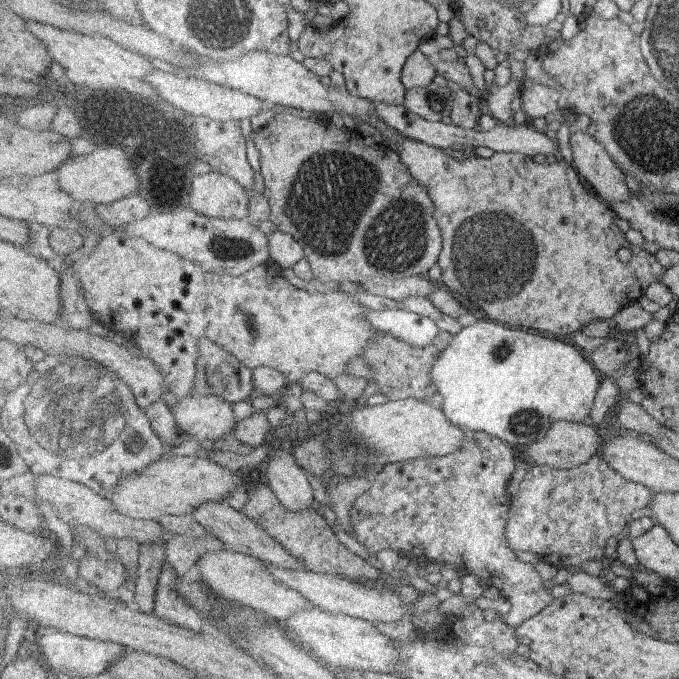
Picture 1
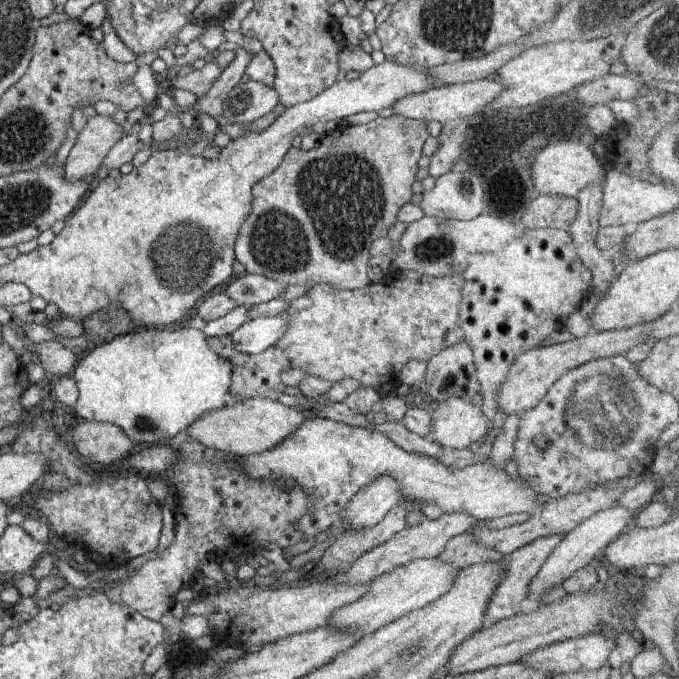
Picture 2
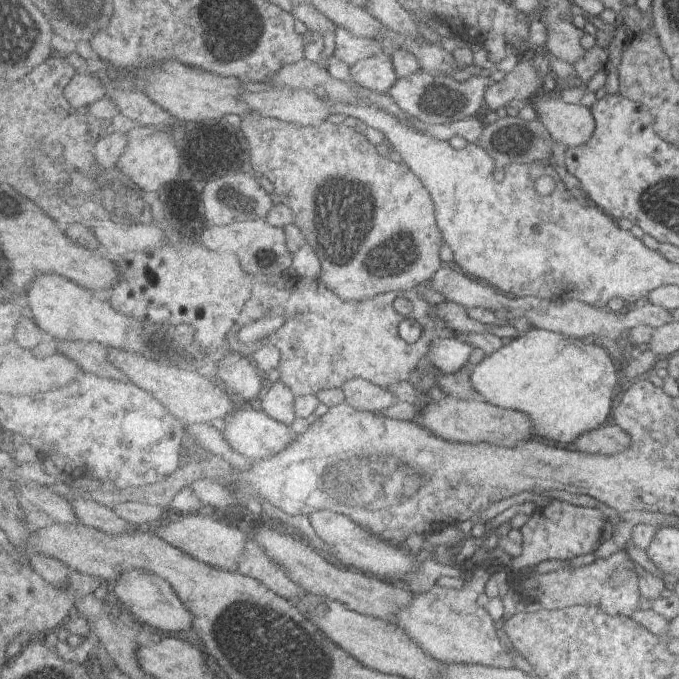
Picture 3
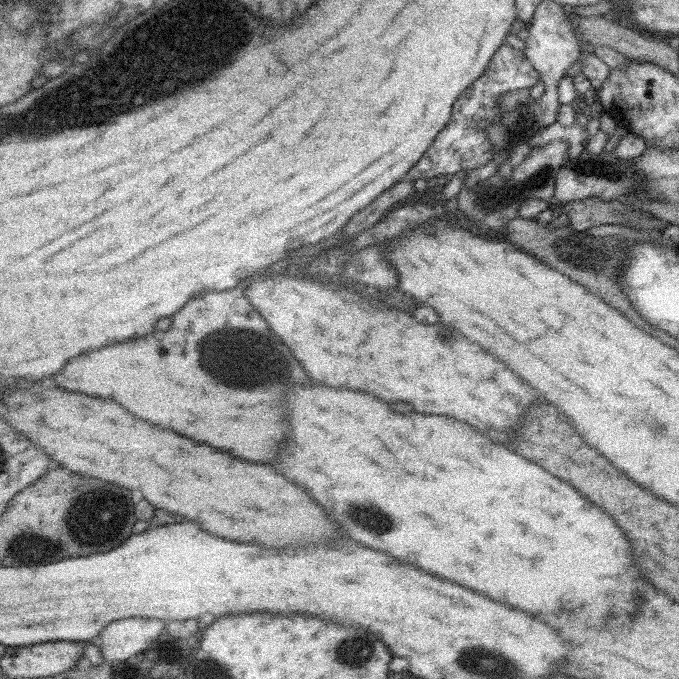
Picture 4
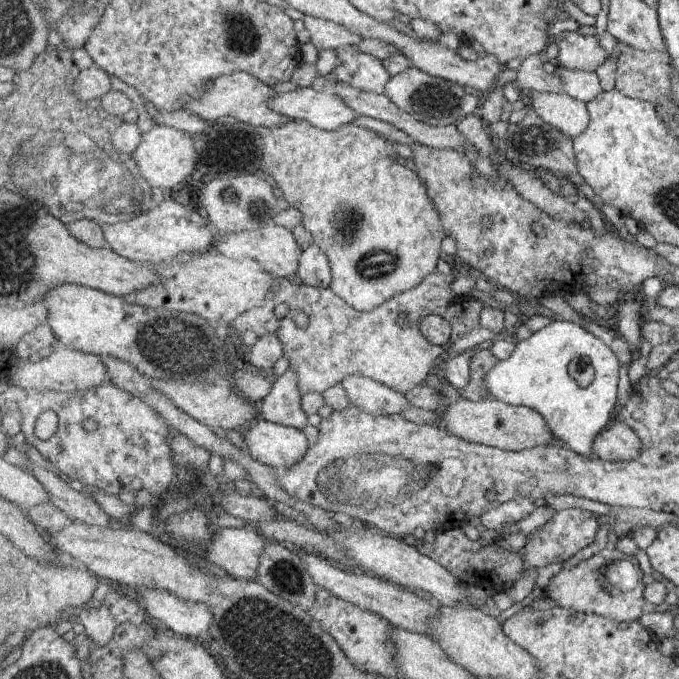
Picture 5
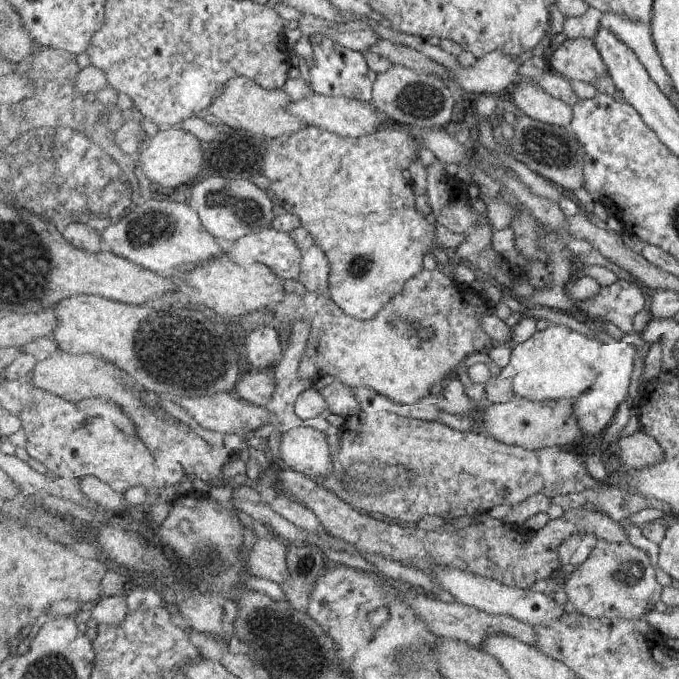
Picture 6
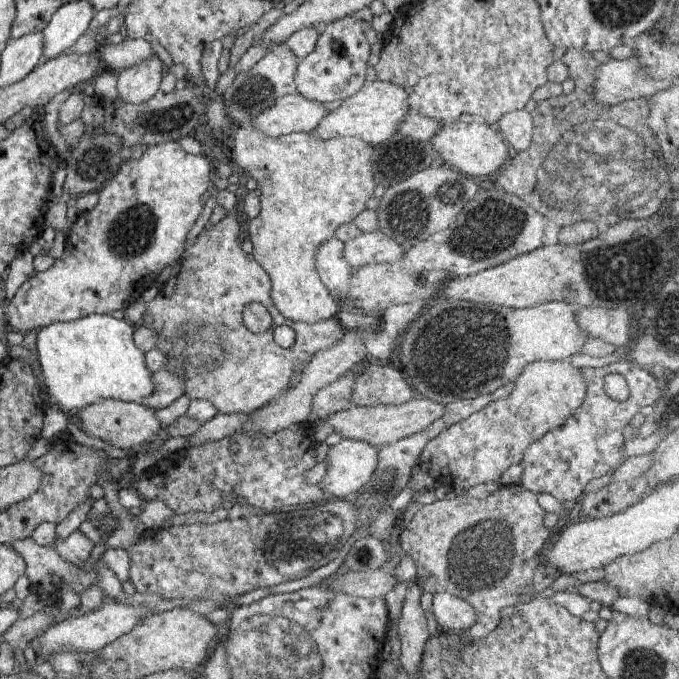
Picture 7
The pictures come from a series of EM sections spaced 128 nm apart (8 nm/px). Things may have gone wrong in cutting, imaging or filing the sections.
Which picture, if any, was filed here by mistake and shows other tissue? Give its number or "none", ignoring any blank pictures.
4

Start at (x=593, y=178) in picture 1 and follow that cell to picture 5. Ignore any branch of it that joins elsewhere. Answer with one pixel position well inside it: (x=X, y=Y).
(x=563, y=112)

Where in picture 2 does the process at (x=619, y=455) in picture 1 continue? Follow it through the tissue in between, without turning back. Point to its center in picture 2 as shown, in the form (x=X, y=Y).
(x=5, y=477)

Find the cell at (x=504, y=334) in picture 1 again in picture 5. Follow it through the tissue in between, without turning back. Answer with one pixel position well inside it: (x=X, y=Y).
(x=538, y=376)

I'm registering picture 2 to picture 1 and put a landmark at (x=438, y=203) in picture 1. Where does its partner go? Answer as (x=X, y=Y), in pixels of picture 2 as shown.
(x=240, y=203)

